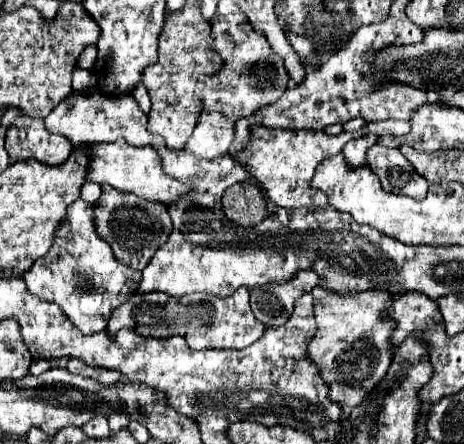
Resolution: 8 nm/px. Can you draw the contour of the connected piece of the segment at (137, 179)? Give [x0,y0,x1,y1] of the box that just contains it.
[87,140,189,204]

